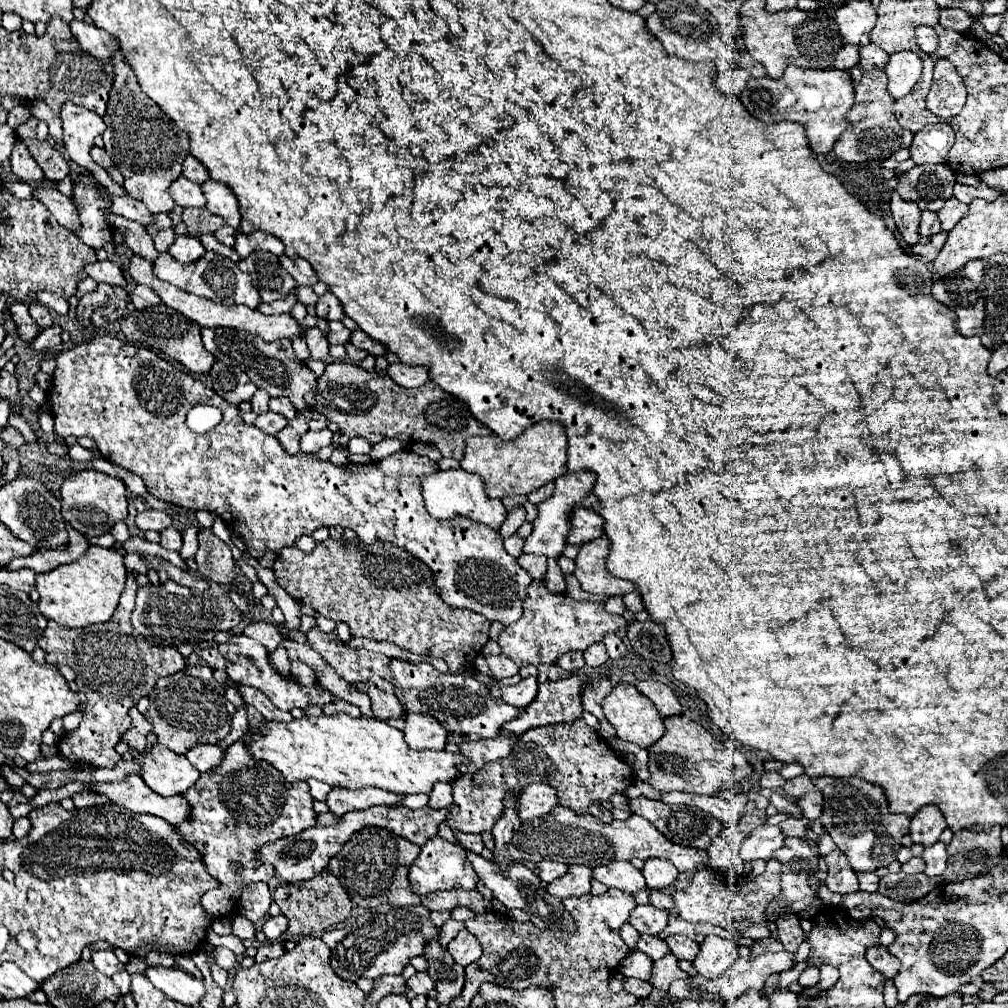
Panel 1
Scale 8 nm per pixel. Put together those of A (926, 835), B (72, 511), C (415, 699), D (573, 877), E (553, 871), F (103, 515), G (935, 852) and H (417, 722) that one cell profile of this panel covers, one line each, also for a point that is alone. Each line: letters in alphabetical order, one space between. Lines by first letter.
A
B F
C
D
E
G
H

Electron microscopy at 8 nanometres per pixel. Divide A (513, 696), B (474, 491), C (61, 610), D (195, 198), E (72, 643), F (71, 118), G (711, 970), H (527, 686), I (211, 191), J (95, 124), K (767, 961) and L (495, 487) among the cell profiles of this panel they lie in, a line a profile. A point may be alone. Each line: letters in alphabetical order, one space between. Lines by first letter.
A H
B
C
D
E
F J
G
I
K
L

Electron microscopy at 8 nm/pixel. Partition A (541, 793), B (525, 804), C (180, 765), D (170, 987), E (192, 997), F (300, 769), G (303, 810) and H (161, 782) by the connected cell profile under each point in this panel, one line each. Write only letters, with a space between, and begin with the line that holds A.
A B
C H
D E
F
G

